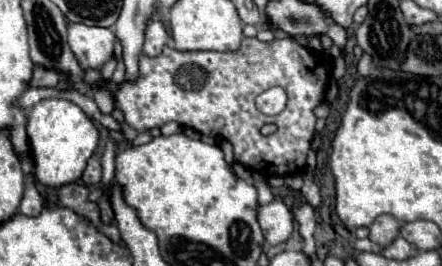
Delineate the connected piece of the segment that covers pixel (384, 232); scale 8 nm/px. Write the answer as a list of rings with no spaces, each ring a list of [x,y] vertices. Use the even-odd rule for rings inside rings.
[[[381,214],[369,228],[369,240],[379,246],[387,246],[391,244],[391,240],[397,238],[399,228],[401,224],[397,218],[393,218],[391,214]]]

